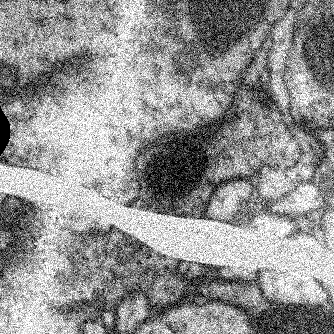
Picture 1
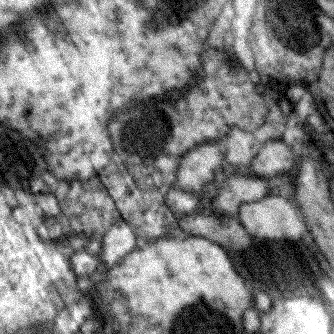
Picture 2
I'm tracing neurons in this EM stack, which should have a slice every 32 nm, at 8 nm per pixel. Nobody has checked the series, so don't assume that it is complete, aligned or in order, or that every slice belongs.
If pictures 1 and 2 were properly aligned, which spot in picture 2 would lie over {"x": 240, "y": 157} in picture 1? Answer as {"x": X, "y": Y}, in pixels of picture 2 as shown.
{"x": 208, "y": 121}

